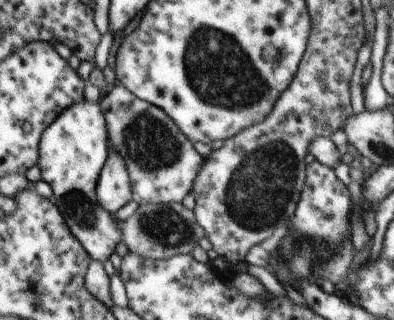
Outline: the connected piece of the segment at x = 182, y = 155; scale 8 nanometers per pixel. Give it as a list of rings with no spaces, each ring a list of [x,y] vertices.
[[[122,84],[109,87],[97,103],[104,113],[110,148],[125,158],[133,200],[140,205],[182,202],[184,197],[192,192],[195,178],[204,160],[203,156],[194,149],[193,142],[161,108],[140,100]]]

